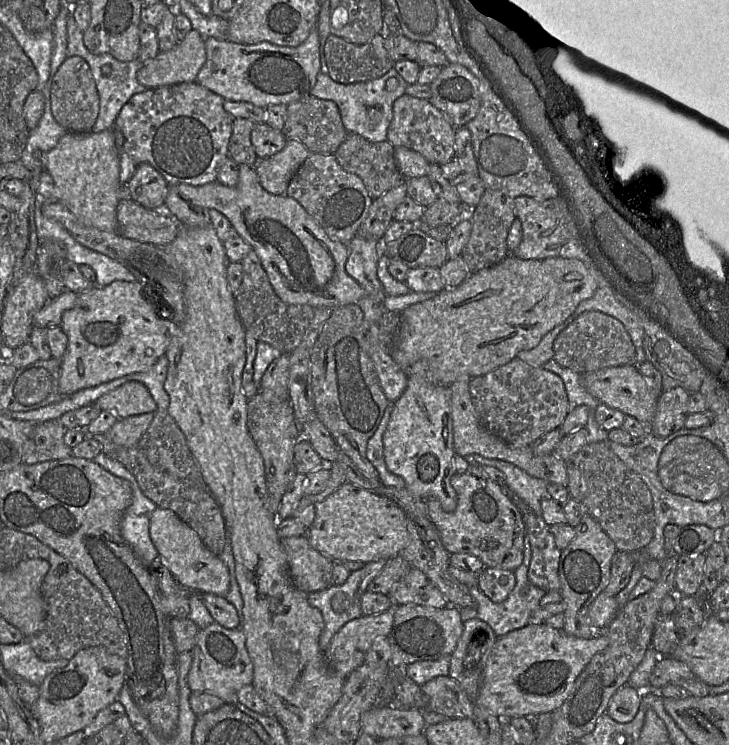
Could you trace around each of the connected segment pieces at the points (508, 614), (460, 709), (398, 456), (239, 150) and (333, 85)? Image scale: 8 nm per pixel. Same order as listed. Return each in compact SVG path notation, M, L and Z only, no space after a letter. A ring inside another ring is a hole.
M525 534L523 562L514 571L516 583L514 589L509 594L507 599L501 603L494 603L485 594L483 594L477 586L469 587L469 592L475 600L475 606L459 609L462 622L465 623L470 619L482 620L491 627L498 638L530 624L532 613L540 608L540 600L547 593L529 582L528 570L530 567L531 558L531 546L528 537Z
M440 676L420 686L427 697L427 709L446 718L475 720L474 705L459 684L449 676Z
M416 362L406 372L407 386L391 405L391 416L383 435L383 452L389 472L400 476L405 488L417 498L435 498L447 513L457 507L457 495L451 486L454 467L453 423L450 387L434 385L426 377L426 364Z
M245 118L233 120L232 134L229 141L229 157L238 165L256 166L258 157L251 143L251 131L256 123Z
M394 68L380 78L351 84L338 83L328 74L320 72L309 93L319 99L332 100L337 104L343 126L348 133L358 134L370 142L377 143L387 140L387 130L393 118L393 103L405 95L407 86L407 82ZM392 78L396 79L399 84L396 90L390 92L385 86L386 82Z

